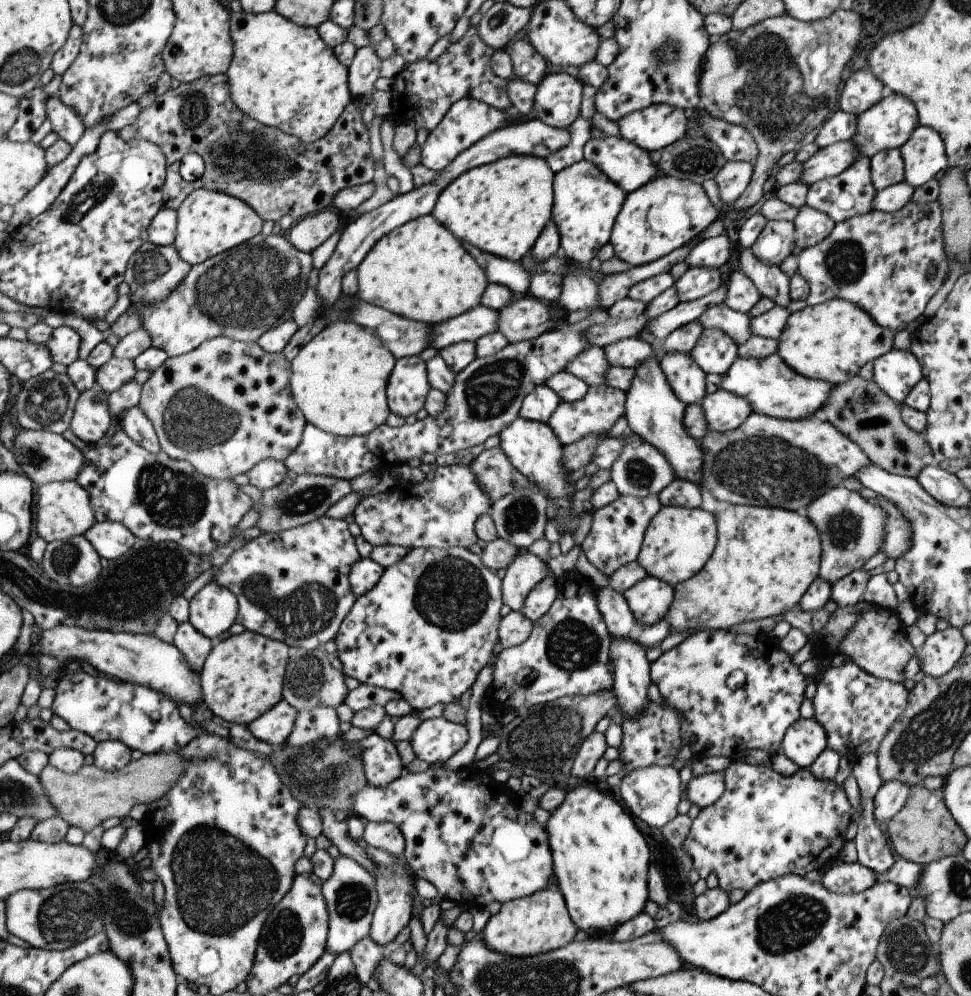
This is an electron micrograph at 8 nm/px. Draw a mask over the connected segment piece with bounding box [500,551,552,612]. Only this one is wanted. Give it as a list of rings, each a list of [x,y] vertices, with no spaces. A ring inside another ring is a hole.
[[[527,551],[505,568],[505,576],[500,580],[501,601],[511,611],[521,611],[529,592],[552,573],[537,556]]]

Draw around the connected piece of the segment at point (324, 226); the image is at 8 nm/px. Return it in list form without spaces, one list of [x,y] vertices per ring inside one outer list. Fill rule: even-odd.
[[[327,209],[293,223],[284,236],[294,249],[311,253],[336,232],[338,227],[339,220],[334,210]]]

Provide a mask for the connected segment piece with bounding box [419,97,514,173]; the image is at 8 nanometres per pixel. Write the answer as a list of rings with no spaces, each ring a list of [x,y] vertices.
[[[469,97],[460,98],[457,102],[451,104],[450,108],[447,108],[447,112],[437,122],[437,126],[428,132],[419,154],[420,164],[435,173],[439,173],[439,170],[443,170],[451,160],[455,159],[455,156],[469,148],[474,142],[498,128],[513,123],[507,122],[508,115],[512,112],[514,111],[504,113]]]

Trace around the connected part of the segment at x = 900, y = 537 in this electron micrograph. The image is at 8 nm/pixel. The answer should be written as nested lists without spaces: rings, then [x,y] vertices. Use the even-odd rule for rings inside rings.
[[[876,496],[872,501],[875,501],[888,515],[885,526],[886,536],[880,550],[886,558],[895,560],[910,548],[910,529],[897,508],[887,500]]]

